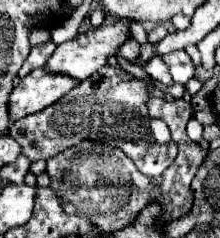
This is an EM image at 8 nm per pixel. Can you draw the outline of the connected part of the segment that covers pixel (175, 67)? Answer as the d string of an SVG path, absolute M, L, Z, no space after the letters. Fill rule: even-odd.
M176 50L176 52L164 54L162 60L170 68L170 74L172 74L174 82L186 84L190 78L194 78L196 68L194 68L194 62L190 60L190 56L186 54L186 50Z

